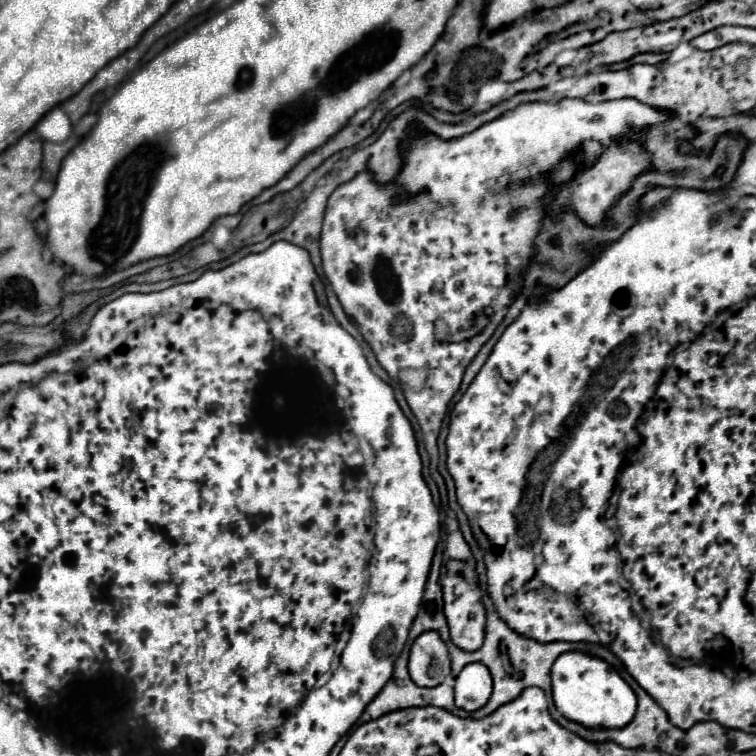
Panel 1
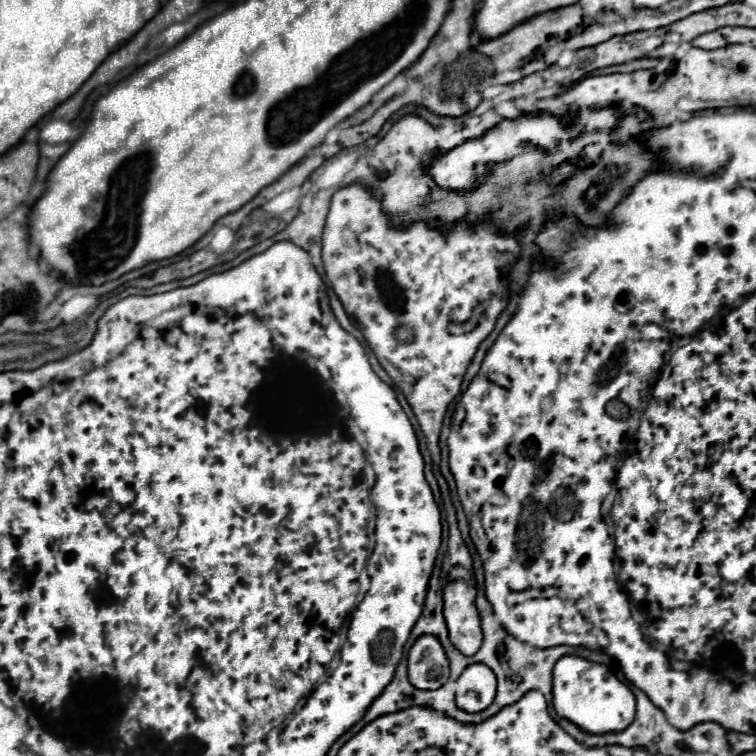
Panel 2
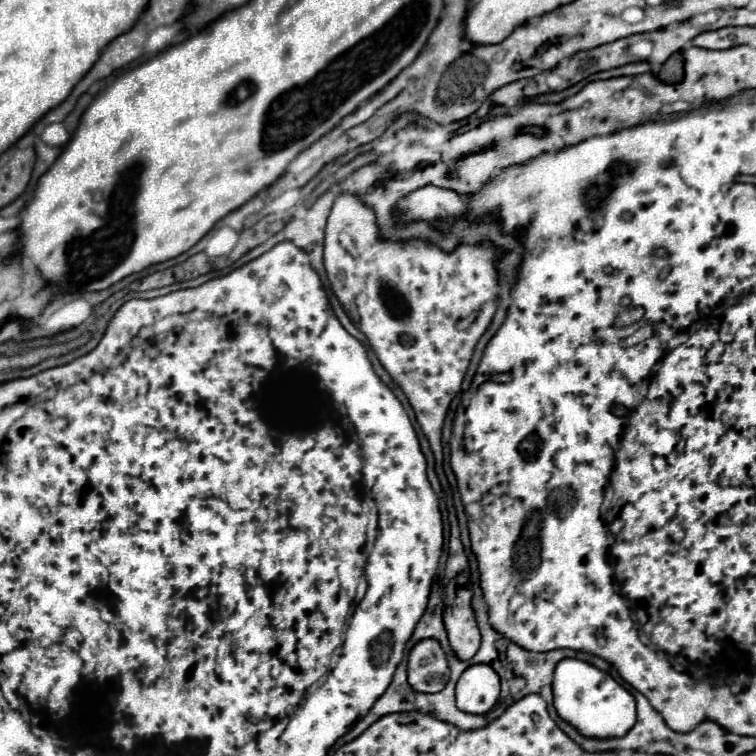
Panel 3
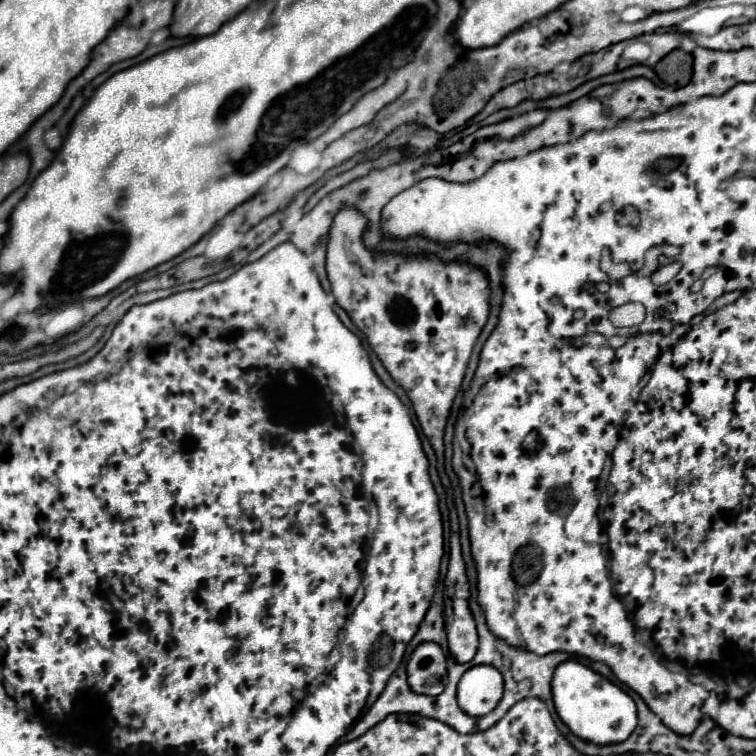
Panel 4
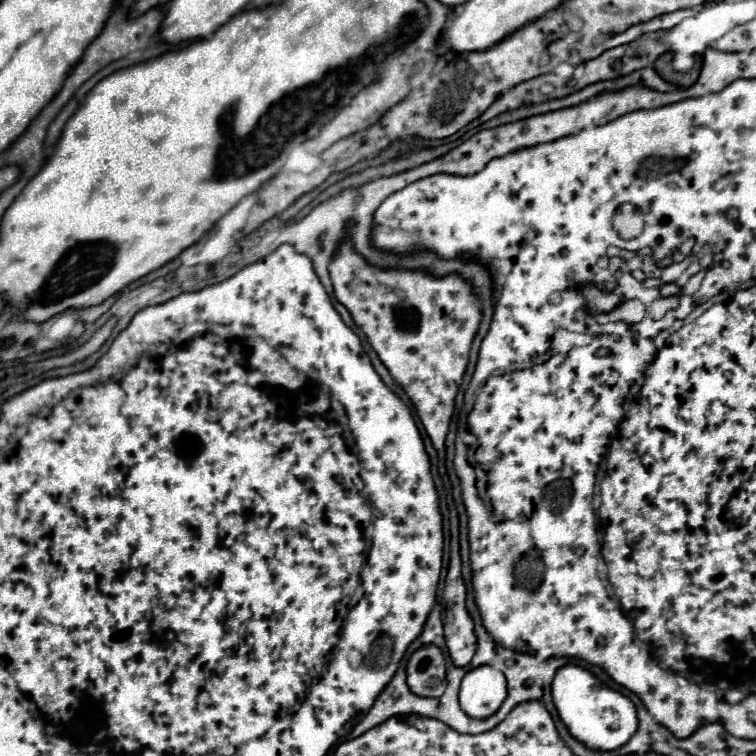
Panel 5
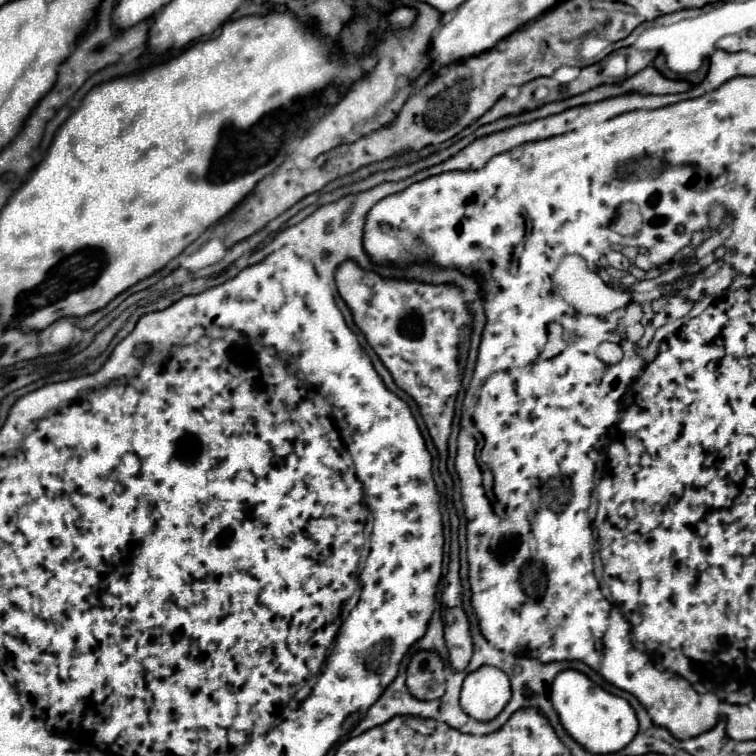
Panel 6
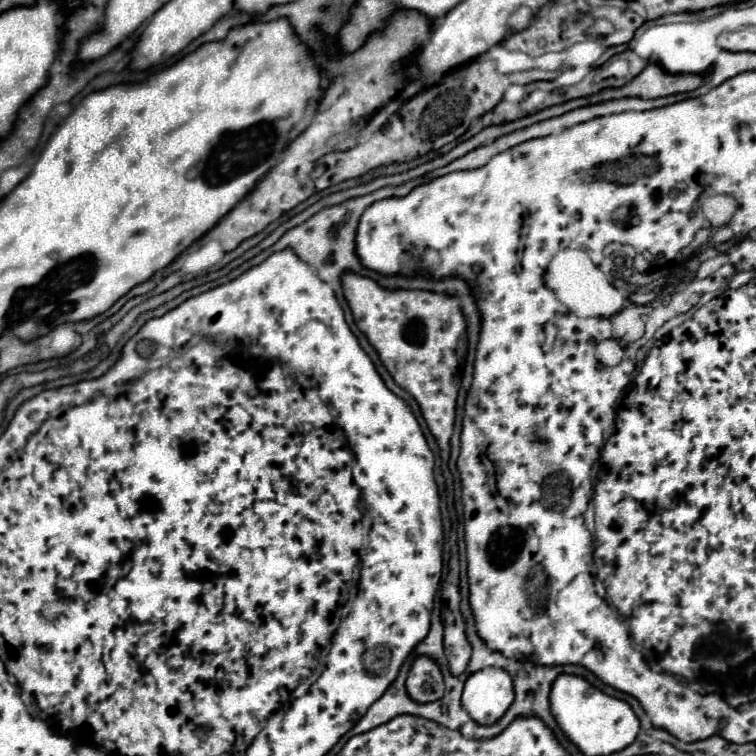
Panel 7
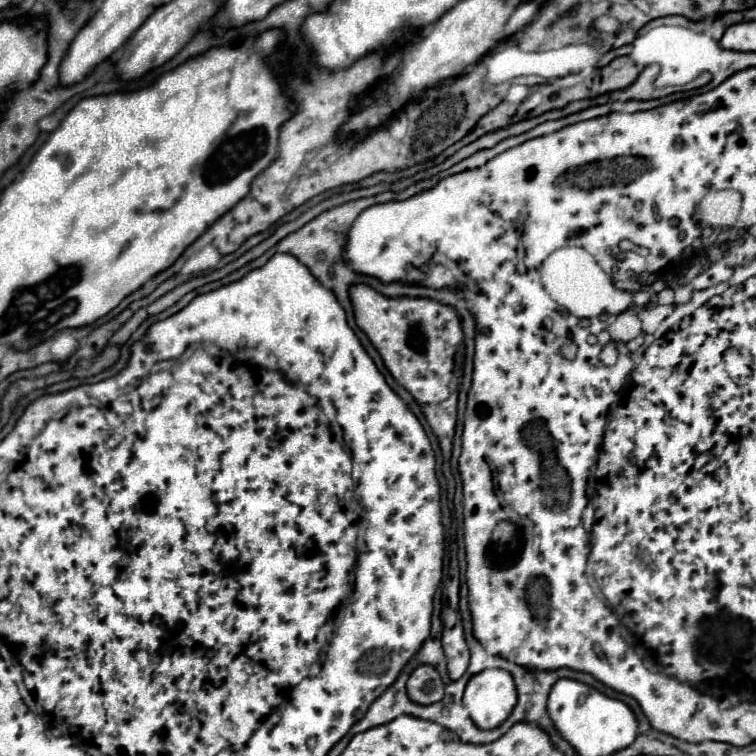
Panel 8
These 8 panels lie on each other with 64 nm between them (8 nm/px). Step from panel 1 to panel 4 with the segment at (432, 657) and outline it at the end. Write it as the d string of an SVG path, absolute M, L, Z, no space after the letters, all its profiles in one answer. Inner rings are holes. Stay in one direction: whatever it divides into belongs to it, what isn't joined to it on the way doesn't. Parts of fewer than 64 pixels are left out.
M418 644L408 664L408 684L416 694L438 696L448 684L446 656L438 644Z

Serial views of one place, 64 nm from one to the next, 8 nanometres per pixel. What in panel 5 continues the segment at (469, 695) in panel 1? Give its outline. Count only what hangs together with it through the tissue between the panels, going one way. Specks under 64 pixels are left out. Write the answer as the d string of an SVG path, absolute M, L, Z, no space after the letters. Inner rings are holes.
M492 666L466 672L460 684L460 706L472 718L492 716L506 698L506 678Z

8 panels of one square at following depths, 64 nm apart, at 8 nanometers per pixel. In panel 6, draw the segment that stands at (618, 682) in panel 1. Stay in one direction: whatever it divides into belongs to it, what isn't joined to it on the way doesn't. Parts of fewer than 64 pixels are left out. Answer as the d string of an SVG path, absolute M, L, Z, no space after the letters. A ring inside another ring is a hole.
M562 670L554 678L550 700L568 734L592 754L618 752L638 732L636 712L628 704L628 700L606 692L598 684L592 684L590 678L578 670Z

